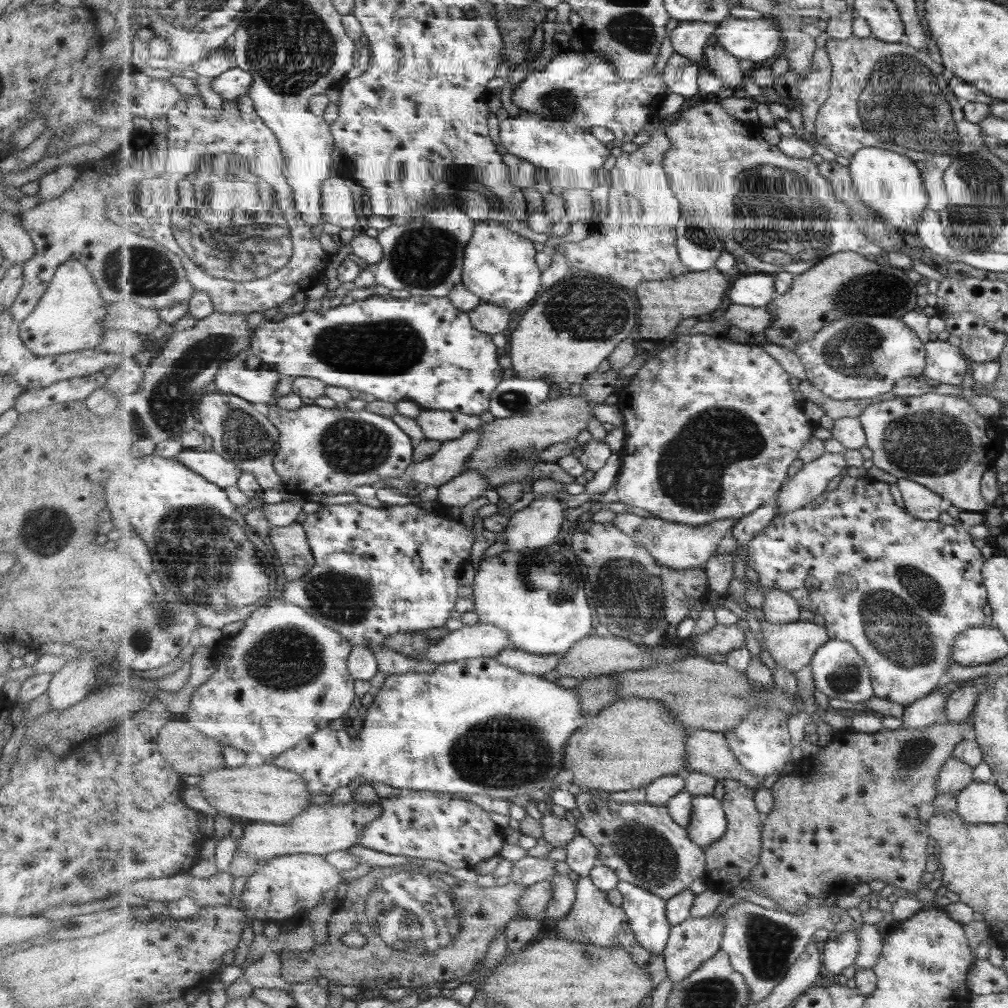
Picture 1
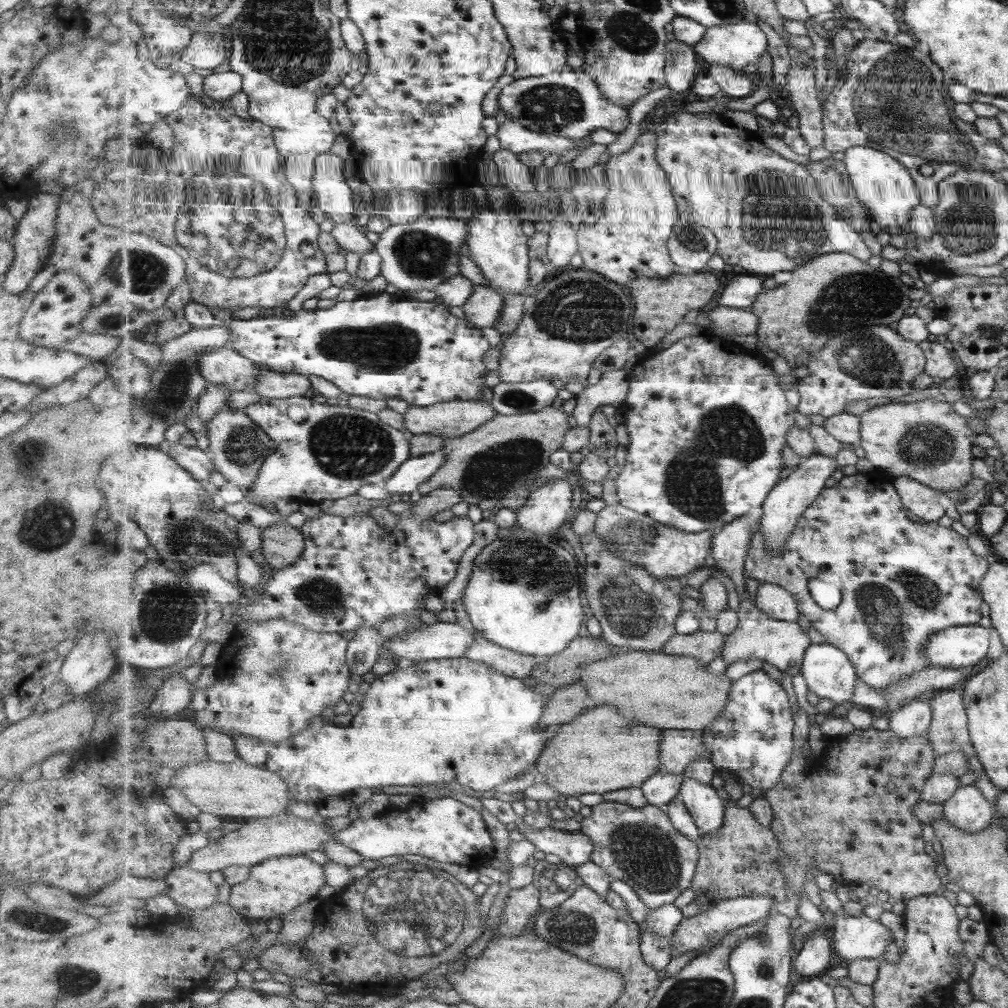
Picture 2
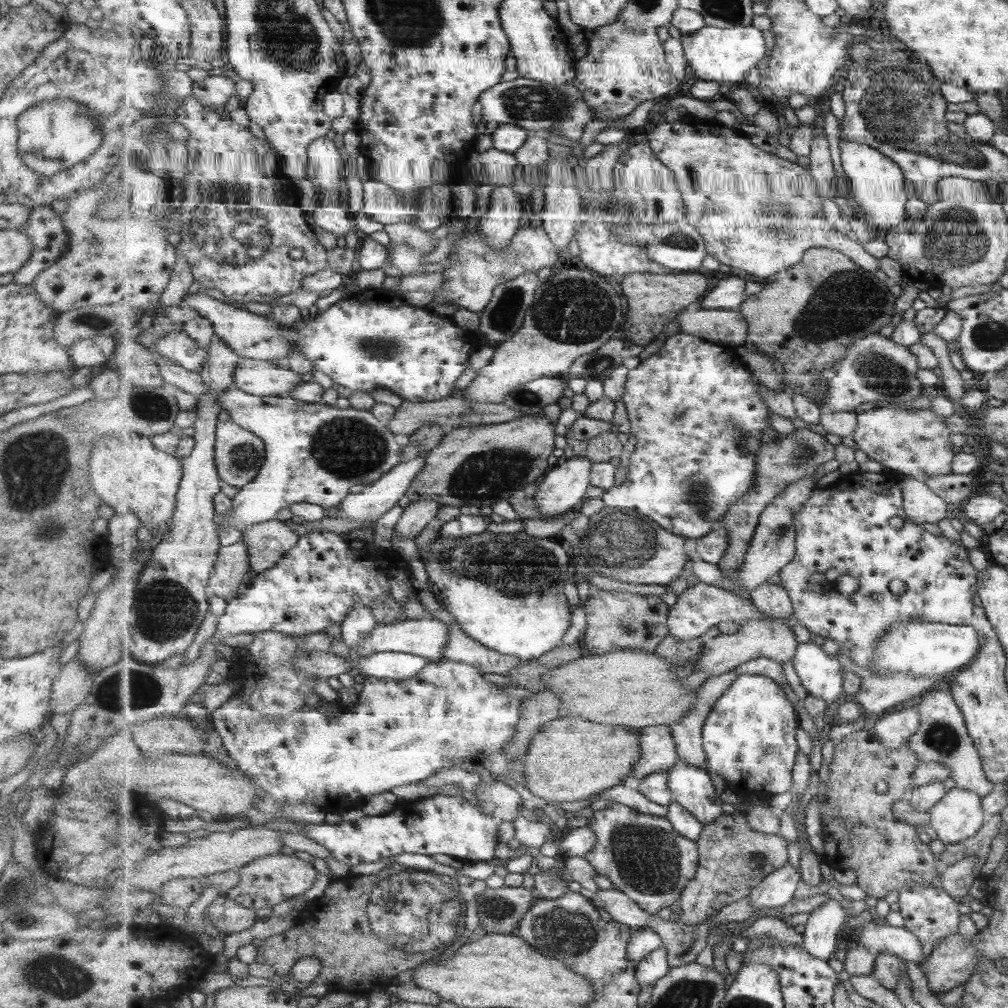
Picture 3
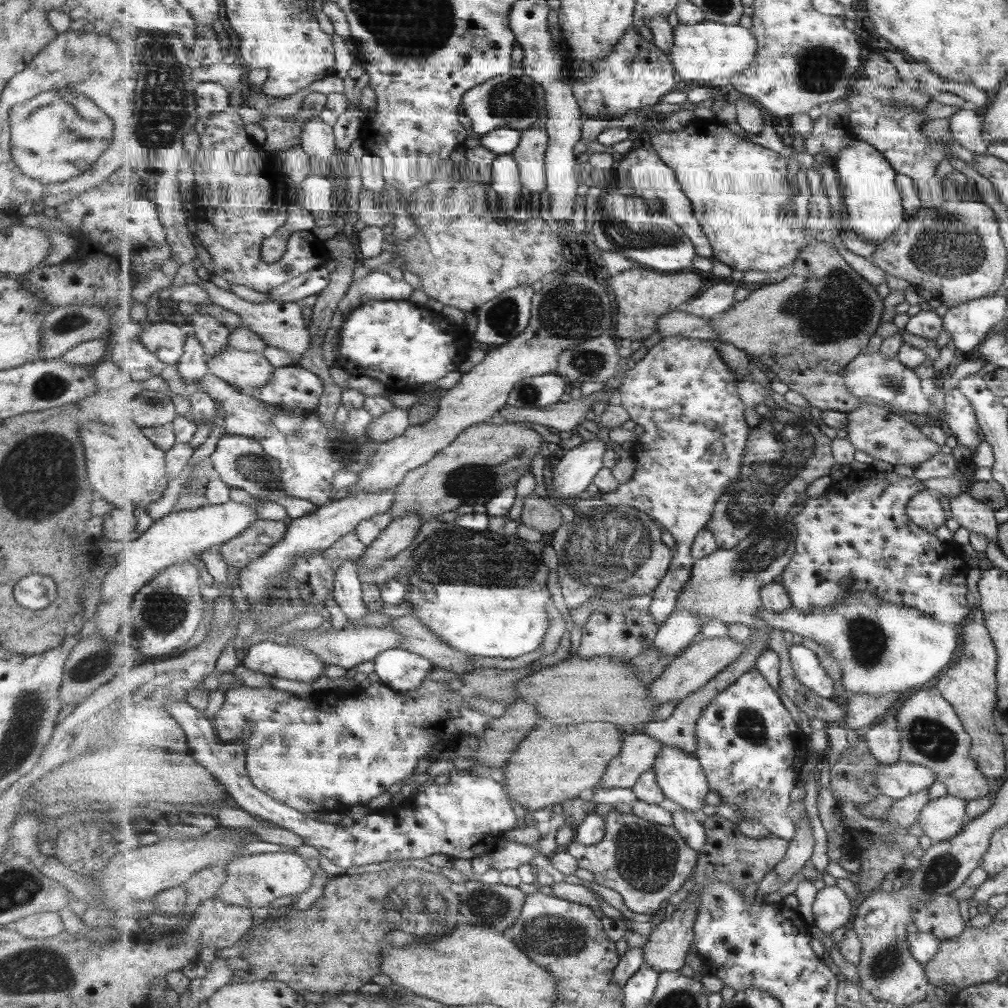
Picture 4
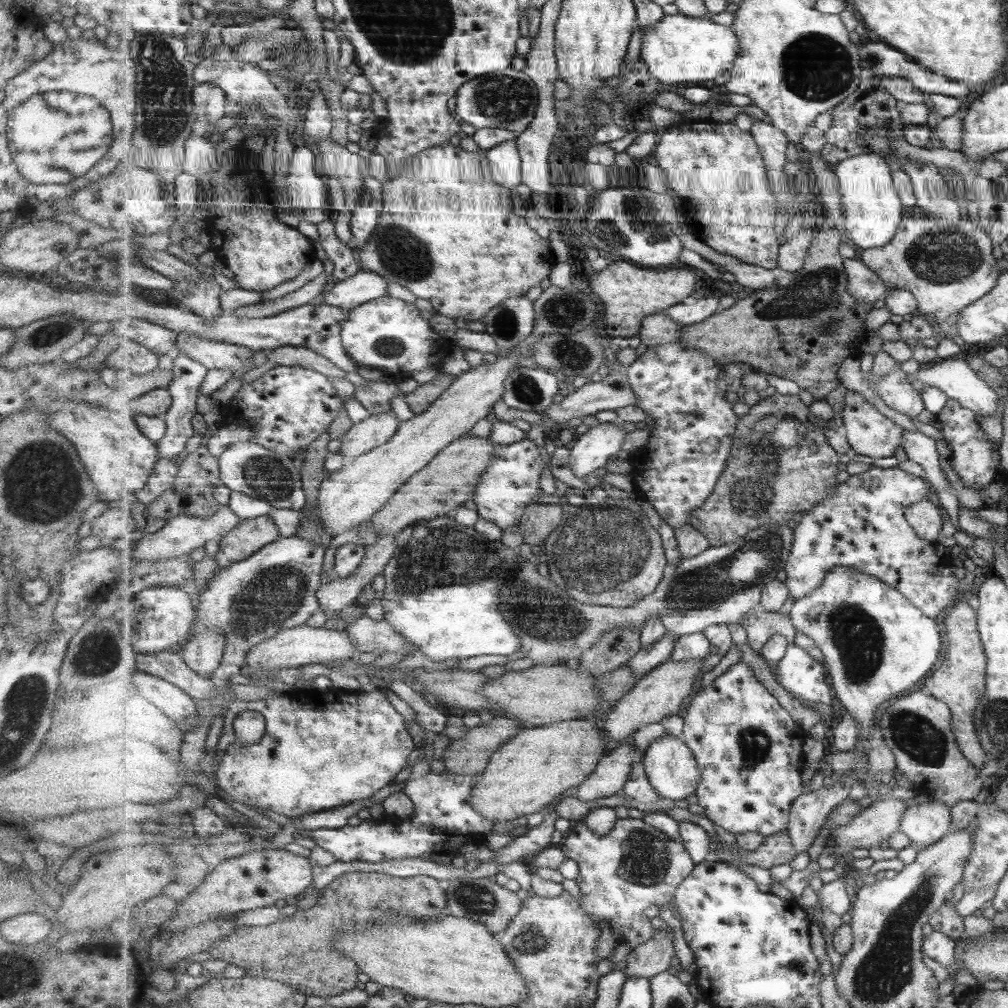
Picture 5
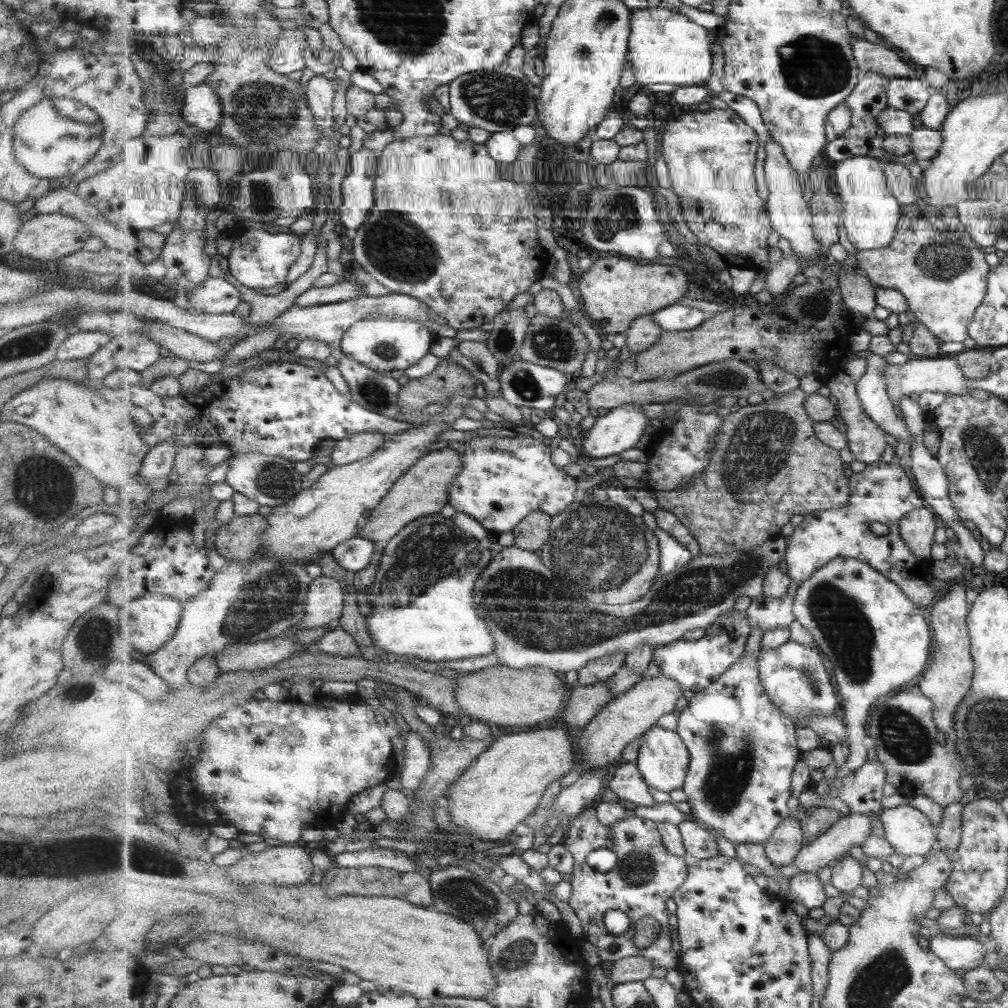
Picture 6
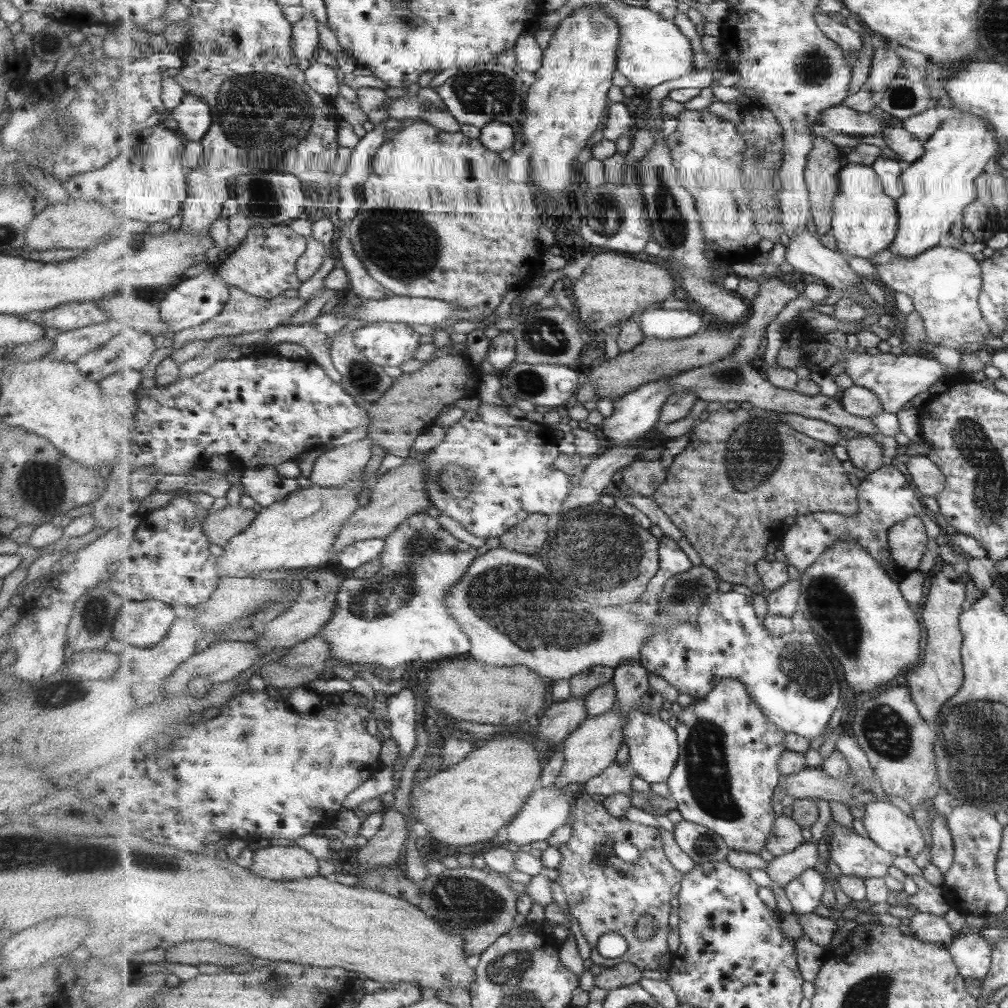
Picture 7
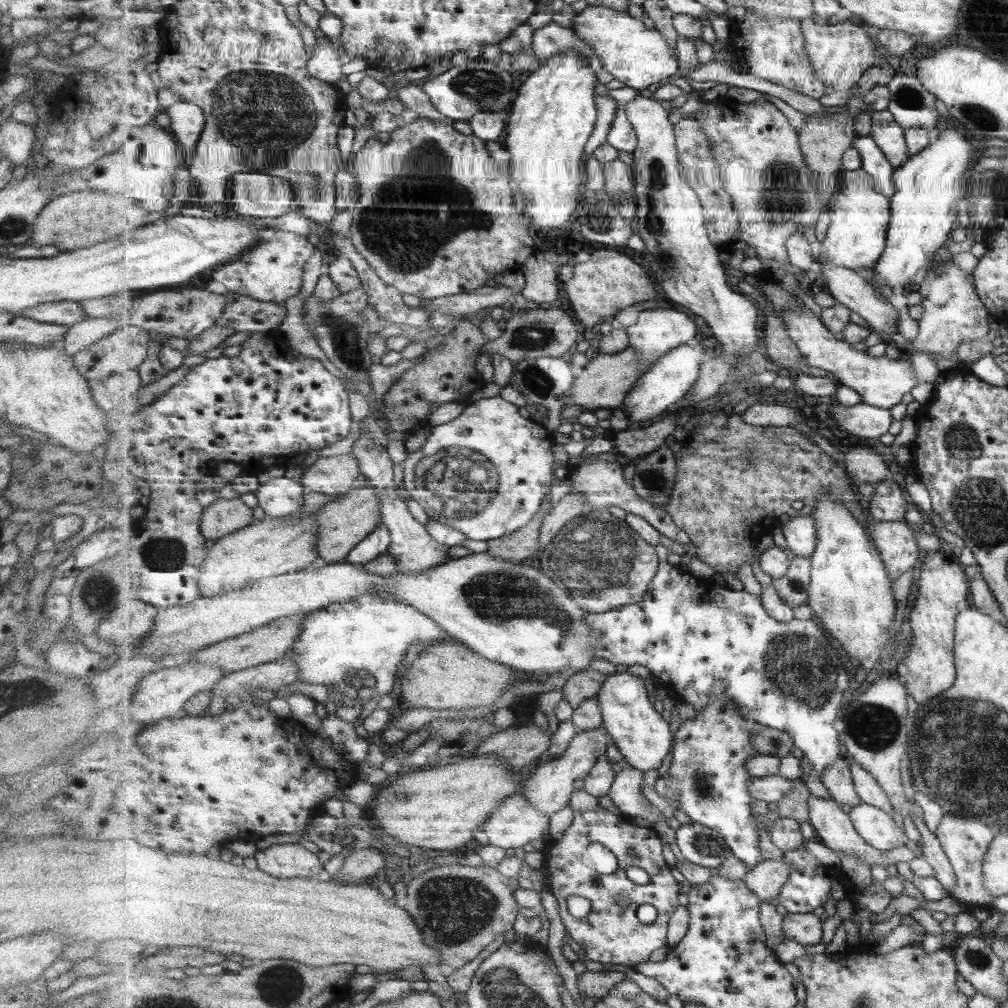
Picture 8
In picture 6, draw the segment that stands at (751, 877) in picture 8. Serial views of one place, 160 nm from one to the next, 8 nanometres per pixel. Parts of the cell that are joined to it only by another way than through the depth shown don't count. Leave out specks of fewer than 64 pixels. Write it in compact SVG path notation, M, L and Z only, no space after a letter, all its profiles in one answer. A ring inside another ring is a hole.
M848 814L836 822L825 834L805 845L793 861L800 872L819 872L819 868L829 866L829 862L839 861L853 846L862 846L872 833L872 822L878 814Z

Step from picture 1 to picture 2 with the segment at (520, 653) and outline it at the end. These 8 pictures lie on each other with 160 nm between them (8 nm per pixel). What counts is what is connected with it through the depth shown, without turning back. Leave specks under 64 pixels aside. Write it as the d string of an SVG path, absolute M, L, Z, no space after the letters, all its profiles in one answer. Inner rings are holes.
M475 634L475 642L465 657L469 660L483 662L492 666L497 672L521 680L531 677L533 669L541 661L539 658L502 648L480 634Z

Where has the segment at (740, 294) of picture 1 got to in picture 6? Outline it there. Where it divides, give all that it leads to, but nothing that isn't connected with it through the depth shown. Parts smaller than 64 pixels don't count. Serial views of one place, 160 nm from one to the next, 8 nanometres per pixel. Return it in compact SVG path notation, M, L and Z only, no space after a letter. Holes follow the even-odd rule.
M677 303L654 312L654 321L663 331L681 332L699 328L710 317L709 314L688 305Z

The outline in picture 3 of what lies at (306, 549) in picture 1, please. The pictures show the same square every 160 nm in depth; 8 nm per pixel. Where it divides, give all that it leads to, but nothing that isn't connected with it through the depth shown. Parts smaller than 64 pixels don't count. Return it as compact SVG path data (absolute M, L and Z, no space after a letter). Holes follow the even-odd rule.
M268 520L242 532L247 543L249 564L254 574L273 568L299 542L300 536L285 521Z

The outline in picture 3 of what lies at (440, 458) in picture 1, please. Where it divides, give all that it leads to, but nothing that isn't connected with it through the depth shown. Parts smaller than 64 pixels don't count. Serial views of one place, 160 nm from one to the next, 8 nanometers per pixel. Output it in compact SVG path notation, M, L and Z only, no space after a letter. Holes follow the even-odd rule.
M420 456L415 460L401 461L391 471L376 480L375 483L366 485L358 493L349 493L338 506L340 508L340 517L345 518L345 520L356 520L357 522L379 520L383 514L387 514L397 504L405 503L406 492L413 482L414 476L425 466L425 463L425 456Z

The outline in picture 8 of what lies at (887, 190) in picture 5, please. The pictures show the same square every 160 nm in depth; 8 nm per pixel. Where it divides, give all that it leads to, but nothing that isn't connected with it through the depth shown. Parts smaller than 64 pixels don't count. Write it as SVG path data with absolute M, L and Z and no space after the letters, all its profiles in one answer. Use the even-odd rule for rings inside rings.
M857 170L851 180L831 202L831 225L825 240L820 243L817 259L824 264L844 266L853 271L874 268L888 242L888 228L892 220L892 200L877 192L869 174Z

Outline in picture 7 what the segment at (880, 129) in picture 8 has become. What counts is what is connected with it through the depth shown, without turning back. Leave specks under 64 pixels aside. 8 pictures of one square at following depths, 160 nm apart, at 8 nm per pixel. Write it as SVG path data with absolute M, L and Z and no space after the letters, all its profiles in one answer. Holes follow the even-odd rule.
M891 117L883 129L883 139L904 165L917 162L925 154L925 143L905 128L904 121Z

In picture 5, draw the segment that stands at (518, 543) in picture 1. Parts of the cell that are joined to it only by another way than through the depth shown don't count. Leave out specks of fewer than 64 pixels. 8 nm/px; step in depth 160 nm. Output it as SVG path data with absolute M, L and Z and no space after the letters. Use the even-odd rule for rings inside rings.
M621 422L600 424L575 438L570 445L569 465L578 478L605 468L609 460L620 456L621 446L627 436L627 426Z

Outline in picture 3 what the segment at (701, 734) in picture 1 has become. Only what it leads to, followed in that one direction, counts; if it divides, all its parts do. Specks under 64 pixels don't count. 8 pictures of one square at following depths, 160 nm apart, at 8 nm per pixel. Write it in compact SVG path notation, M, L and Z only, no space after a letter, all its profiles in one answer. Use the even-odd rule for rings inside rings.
M669 725L640 729L641 760L635 764L633 776L642 780L653 773L669 772L677 762L679 753Z

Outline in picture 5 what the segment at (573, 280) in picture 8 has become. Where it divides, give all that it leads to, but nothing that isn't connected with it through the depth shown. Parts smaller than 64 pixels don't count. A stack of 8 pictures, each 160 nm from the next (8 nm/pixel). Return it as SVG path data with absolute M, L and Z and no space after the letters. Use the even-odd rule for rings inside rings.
M627 262L609 264L603 272L594 273L590 278L591 290L599 296L604 308L604 324L611 338L628 338L638 336L642 324L648 316L663 313L683 302L689 301L695 286L697 276L690 268L671 268L671 270L637 268Z

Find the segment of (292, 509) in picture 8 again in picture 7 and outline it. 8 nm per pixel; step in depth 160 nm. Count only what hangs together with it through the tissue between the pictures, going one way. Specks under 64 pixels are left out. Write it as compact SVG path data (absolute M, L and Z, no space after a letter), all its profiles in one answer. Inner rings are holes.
M271 465L243 469L239 482L245 488L245 494L252 496L263 508L272 507L273 504L287 499L292 492L302 489L286 476L281 476L277 467Z

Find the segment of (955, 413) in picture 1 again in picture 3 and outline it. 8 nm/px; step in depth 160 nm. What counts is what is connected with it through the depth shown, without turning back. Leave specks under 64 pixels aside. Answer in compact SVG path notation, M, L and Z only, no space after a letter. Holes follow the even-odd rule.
M885 405L858 414L858 428L853 439L869 459L879 462L890 474L901 473L917 478L924 474L949 474L953 452L944 419L933 416L929 409L910 411L901 406Z

